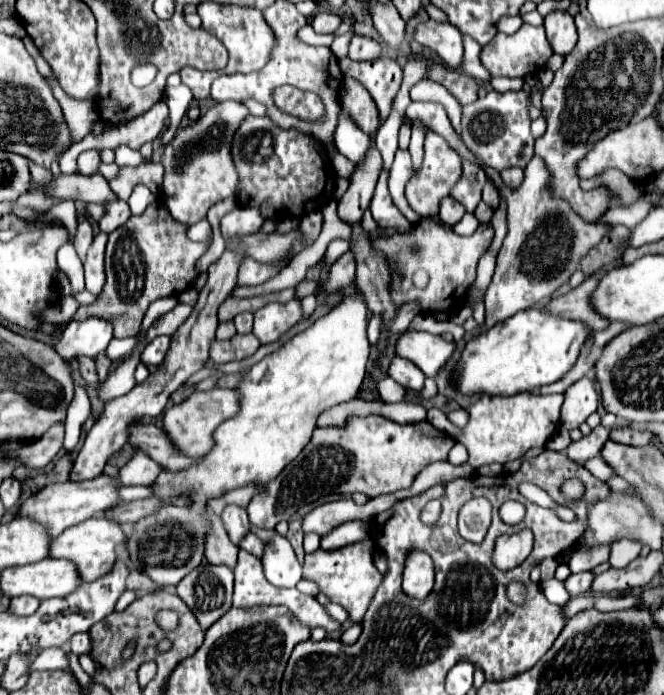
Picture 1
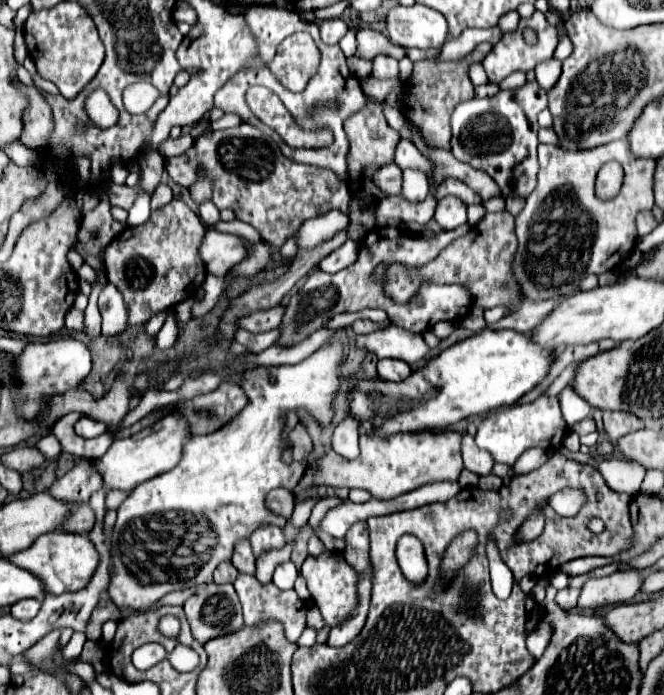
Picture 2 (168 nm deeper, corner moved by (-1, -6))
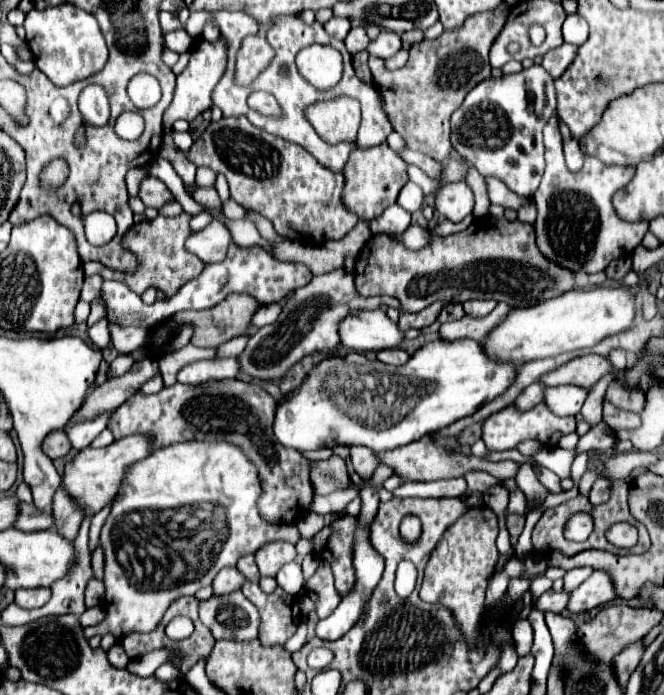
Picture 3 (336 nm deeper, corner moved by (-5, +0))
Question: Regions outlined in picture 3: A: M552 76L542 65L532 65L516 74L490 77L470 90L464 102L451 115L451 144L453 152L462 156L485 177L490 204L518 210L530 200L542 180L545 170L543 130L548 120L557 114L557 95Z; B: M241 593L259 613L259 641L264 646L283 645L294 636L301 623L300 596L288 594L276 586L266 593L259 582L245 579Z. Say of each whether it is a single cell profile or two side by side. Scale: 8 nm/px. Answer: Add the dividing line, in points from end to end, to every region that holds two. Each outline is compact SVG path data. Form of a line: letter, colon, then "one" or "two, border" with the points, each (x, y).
A: two, border (485, 177), (495, 176), (499, 178), (526, 200)
B: one

